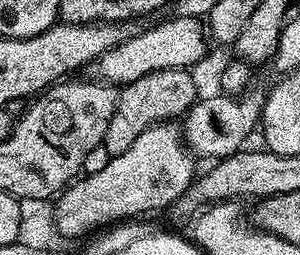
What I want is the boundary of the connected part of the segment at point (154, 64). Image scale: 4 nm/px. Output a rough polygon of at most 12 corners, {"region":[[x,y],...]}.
{"region":[[196,17],[136,32],[93,63],[116,87],[191,69],[209,41]]}

